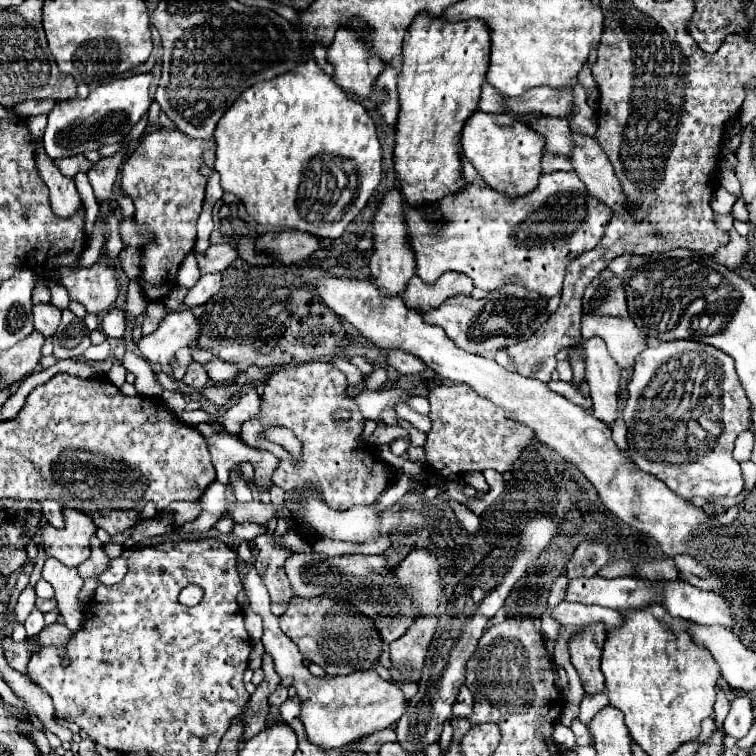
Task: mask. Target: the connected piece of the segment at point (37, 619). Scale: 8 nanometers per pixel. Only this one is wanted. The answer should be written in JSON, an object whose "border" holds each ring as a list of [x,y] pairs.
{"border":[[[33,608],[33,612],[29,614],[29,618],[25,620],[25,630],[27,630],[27,636],[31,638],[31,636],[37,636],[39,632],[41,632],[41,628],[45,626],[45,622],[43,622],[43,614],[37,610],[37,608]]]}

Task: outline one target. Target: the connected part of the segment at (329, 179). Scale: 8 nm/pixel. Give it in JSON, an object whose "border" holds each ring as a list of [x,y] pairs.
{"border":[[[315,60],[247,88],[217,124],[215,142],[215,170],[221,174],[221,188],[235,194],[257,224],[301,230],[319,238],[339,238],[381,180],[381,144],[375,122],[361,104],[349,100],[333,84],[333,78]]]}

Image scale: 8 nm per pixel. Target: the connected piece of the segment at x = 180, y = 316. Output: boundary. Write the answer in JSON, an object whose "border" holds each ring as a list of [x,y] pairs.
{"border":[[[191,310],[169,312],[153,334],[141,338],[139,350],[149,364],[167,368],[177,350],[181,348],[199,350],[201,348],[199,338],[201,338],[201,324]]]}

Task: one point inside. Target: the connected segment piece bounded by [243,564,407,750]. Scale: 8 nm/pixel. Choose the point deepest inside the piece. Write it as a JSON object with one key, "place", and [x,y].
{"place":[337,710]}

